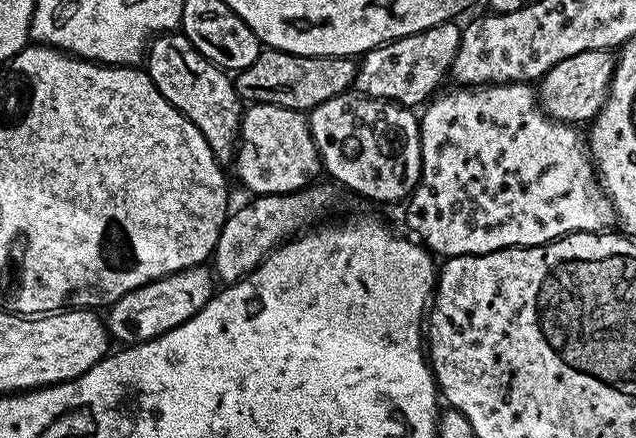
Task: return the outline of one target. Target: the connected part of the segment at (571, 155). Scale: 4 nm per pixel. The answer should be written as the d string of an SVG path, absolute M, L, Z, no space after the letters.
M496 83L493 85L454 85L451 91L443 90L435 94L421 108L420 122L420 149L422 150L422 168L420 181L416 185L414 194L410 196L406 207L406 223L415 231L413 234L435 256L449 257L451 255L483 255L509 247L545 247L554 239L561 239L574 231L605 232L609 223L612 223L612 208L602 190L595 168L588 150L587 140L577 126L569 123L560 123L550 118L542 110L535 88L528 83Z

